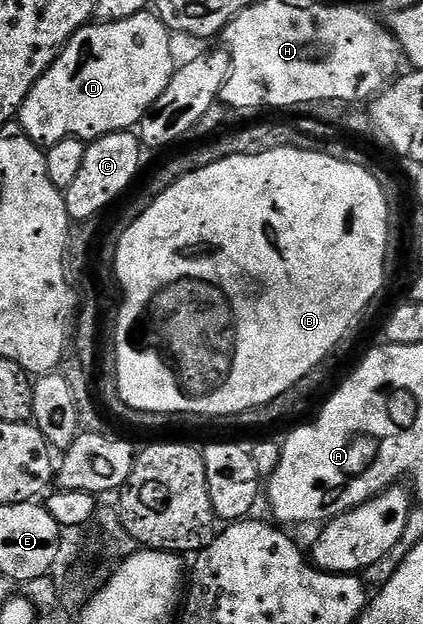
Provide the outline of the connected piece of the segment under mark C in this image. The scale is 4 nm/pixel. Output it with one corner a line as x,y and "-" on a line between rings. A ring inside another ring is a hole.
131,131
110,133
90,142
83,150
83,162
81,171
77,171
77,179
73,179
73,183
69,183
65,190
68,218
75,223
98,218
98,213
106,205
113,204
138,175
139,153
141,146
138,136

